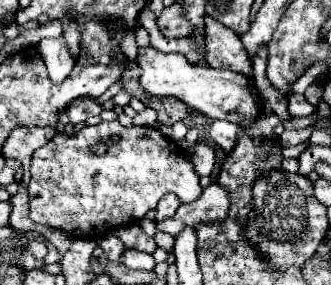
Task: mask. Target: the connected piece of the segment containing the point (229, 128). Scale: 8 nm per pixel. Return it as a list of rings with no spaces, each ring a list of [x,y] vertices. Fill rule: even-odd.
[[[212,122],[210,126],[210,140],[220,146],[222,150],[230,152],[236,144],[236,132],[238,132],[238,126],[236,124],[230,124],[230,122]]]

